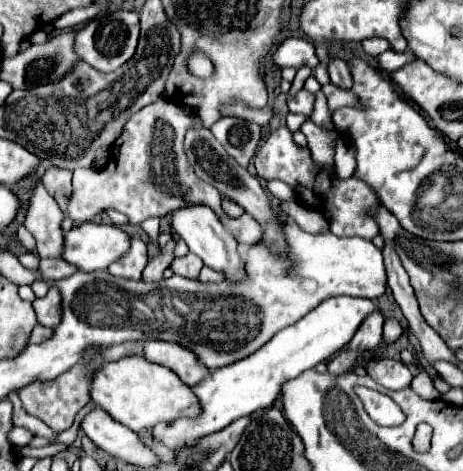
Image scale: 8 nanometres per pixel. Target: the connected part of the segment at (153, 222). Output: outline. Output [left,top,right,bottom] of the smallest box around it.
[141,218,161,250]

